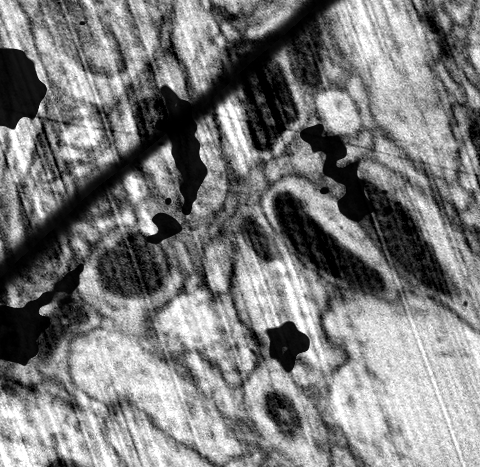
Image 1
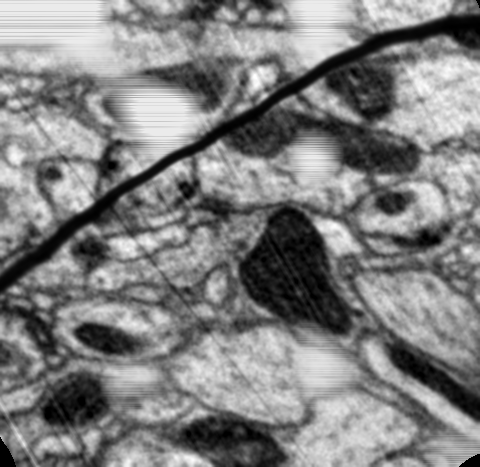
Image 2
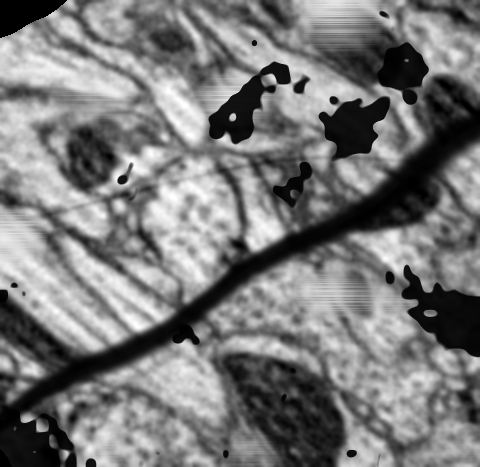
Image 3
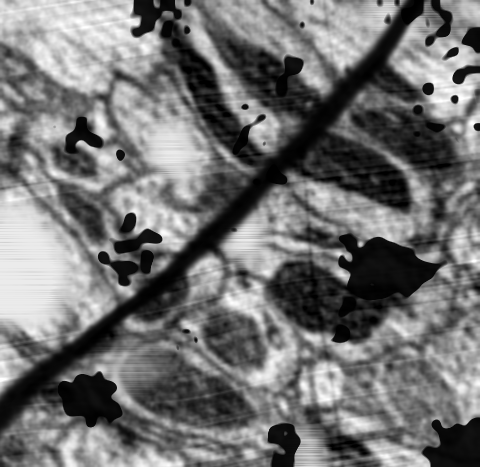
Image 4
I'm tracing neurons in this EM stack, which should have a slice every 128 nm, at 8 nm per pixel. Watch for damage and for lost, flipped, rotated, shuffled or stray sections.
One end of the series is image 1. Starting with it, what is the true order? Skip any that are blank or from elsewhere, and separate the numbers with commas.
1, 4, 2, 3

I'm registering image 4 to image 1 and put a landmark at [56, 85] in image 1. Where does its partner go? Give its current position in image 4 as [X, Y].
[372, 422]

